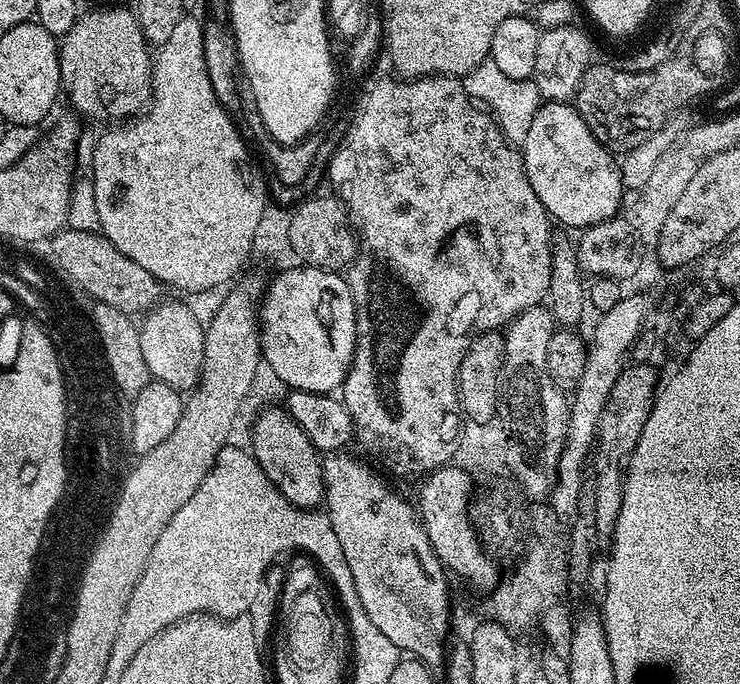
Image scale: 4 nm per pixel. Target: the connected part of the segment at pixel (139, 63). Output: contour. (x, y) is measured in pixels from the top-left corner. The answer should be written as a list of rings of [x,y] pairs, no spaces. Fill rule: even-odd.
[[[88,9],[62,38],[60,79],[65,95],[82,114],[116,122],[141,113],[152,97],[152,50],[131,9]]]

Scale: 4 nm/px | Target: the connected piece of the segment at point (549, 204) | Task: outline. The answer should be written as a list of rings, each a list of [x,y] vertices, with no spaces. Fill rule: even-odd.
[[[541,103],[540,109],[534,114],[534,123],[526,133],[522,155],[526,178],[530,178],[530,186],[534,186],[538,202],[542,202],[549,217],[557,225],[565,224],[568,228],[576,228],[575,230],[593,228],[595,224],[613,219],[621,211],[625,186],[617,157],[602,142],[598,142],[598,138],[594,138],[590,126],[586,126],[582,114],[571,103]]]

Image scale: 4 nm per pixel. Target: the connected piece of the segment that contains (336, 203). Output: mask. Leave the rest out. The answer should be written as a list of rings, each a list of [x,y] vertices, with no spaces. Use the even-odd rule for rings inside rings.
[[[318,194],[297,205],[290,222],[290,244],[303,265],[340,272],[352,263],[358,241],[347,209],[337,197],[334,198]]]

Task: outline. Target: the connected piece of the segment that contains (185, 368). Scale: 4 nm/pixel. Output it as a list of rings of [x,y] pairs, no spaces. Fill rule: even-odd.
[[[161,302],[143,317],[139,325],[142,342],[142,358],[146,358],[146,366],[151,379],[160,380],[177,390],[191,390],[200,382],[200,371],[204,361],[204,329],[205,325],[184,304],[167,304]]]

